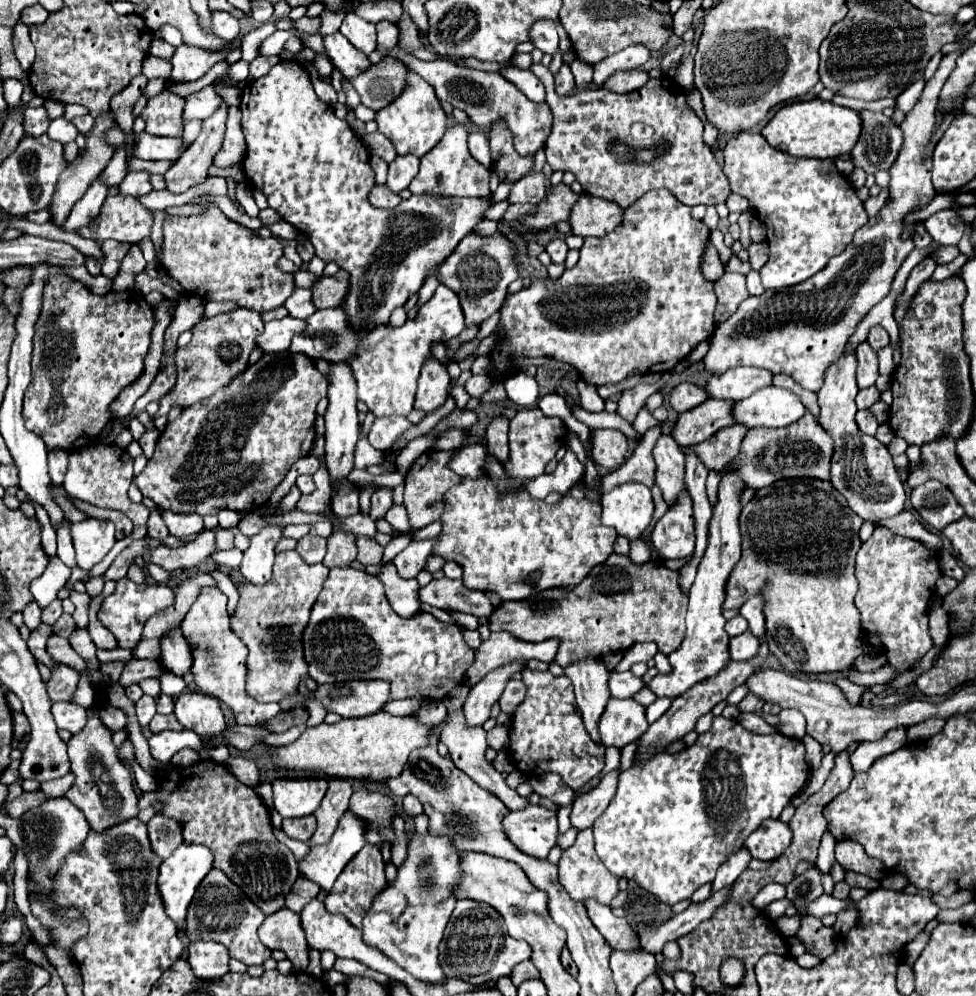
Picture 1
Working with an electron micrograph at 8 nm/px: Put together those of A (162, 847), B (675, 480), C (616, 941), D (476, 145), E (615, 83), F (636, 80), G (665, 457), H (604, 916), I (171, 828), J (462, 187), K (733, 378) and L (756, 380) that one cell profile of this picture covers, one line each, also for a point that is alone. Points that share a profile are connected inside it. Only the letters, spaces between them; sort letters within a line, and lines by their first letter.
A I
B G
C H
D
E F
J
K L

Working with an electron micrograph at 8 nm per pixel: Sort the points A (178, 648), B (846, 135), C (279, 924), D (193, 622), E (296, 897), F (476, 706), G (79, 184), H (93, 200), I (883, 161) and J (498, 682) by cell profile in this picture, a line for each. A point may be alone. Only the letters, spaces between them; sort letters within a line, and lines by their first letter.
A
B
C
D
E
F J
G
H
I

